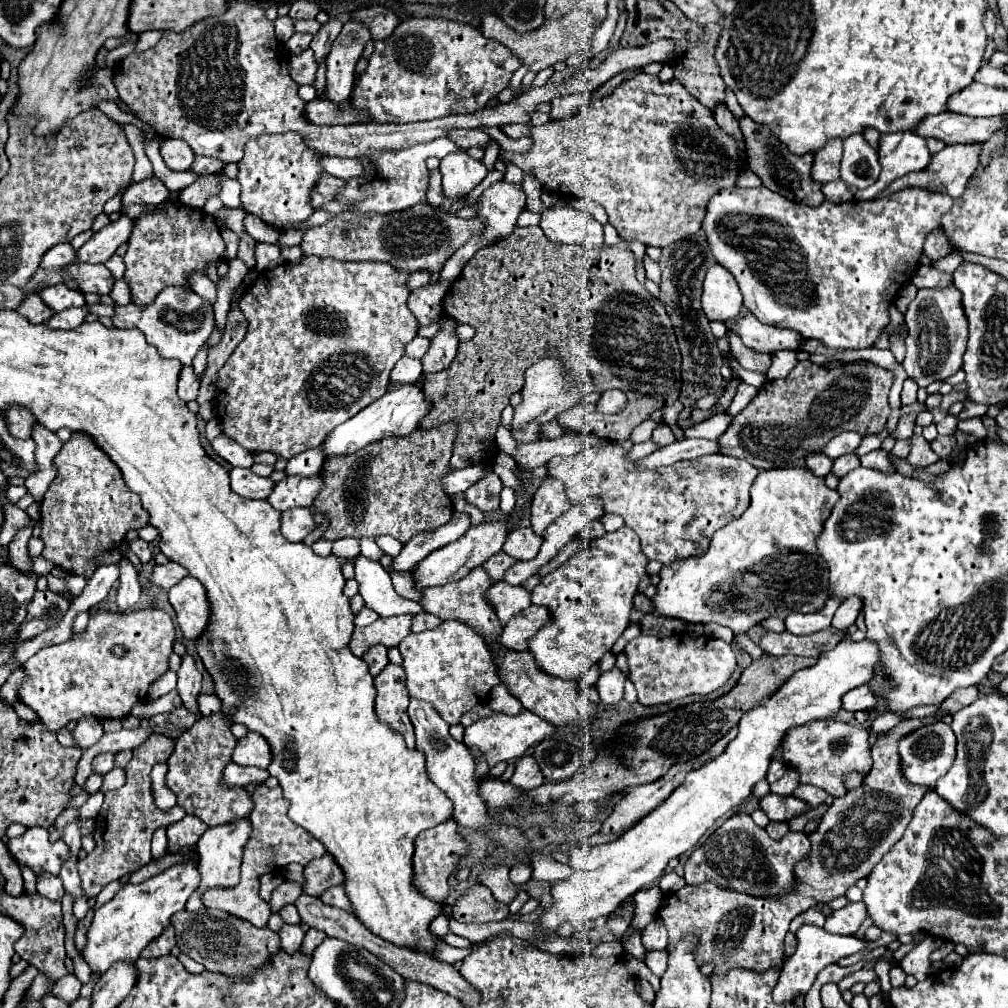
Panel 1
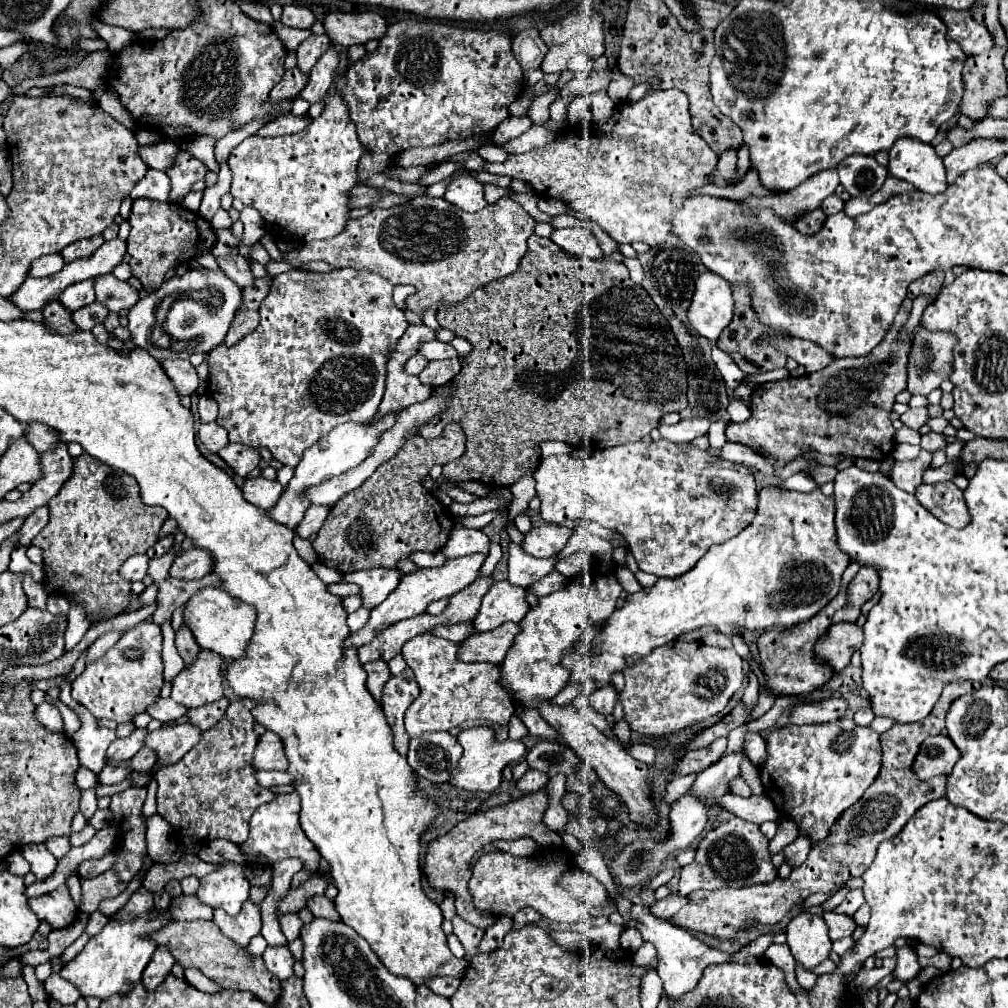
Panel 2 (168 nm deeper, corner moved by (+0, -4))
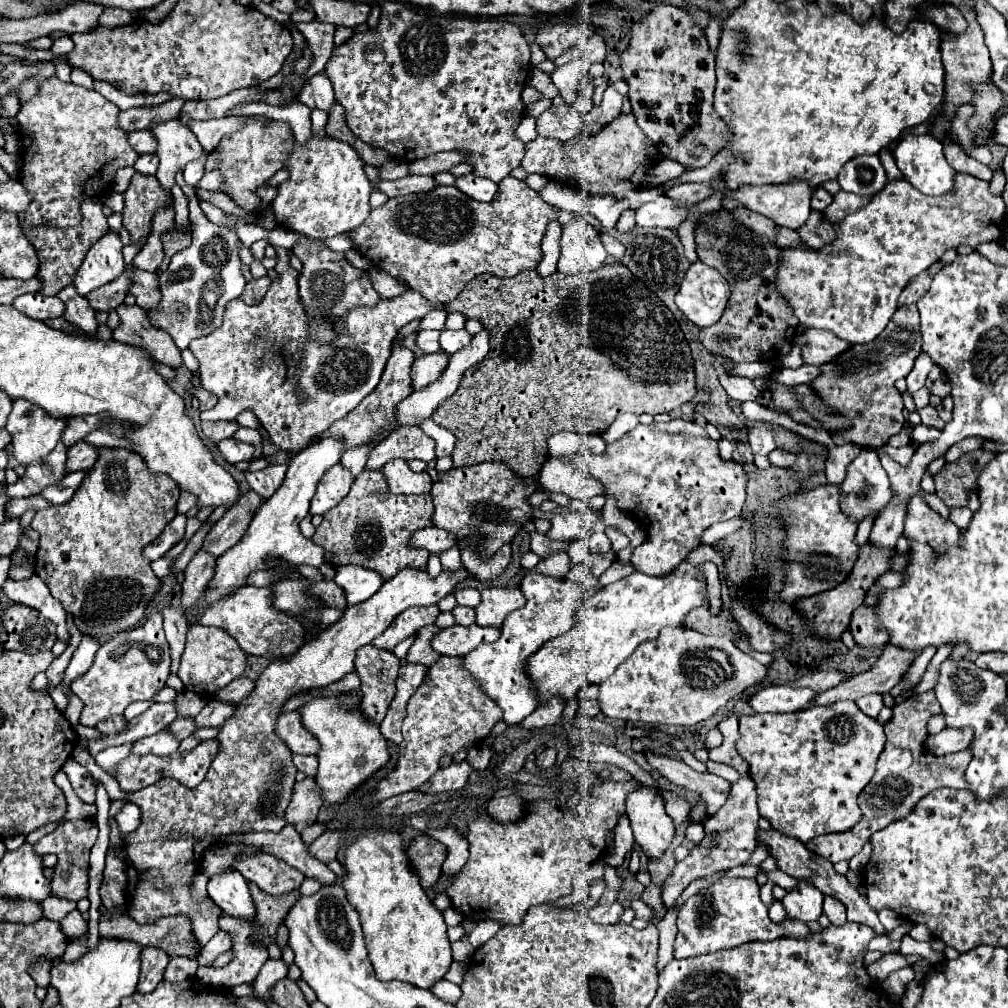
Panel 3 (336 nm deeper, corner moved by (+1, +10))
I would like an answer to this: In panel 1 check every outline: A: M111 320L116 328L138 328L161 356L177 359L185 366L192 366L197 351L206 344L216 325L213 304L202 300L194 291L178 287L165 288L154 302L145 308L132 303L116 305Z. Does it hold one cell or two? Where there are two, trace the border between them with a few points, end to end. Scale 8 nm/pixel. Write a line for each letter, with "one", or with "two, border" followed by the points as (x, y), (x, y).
A: one

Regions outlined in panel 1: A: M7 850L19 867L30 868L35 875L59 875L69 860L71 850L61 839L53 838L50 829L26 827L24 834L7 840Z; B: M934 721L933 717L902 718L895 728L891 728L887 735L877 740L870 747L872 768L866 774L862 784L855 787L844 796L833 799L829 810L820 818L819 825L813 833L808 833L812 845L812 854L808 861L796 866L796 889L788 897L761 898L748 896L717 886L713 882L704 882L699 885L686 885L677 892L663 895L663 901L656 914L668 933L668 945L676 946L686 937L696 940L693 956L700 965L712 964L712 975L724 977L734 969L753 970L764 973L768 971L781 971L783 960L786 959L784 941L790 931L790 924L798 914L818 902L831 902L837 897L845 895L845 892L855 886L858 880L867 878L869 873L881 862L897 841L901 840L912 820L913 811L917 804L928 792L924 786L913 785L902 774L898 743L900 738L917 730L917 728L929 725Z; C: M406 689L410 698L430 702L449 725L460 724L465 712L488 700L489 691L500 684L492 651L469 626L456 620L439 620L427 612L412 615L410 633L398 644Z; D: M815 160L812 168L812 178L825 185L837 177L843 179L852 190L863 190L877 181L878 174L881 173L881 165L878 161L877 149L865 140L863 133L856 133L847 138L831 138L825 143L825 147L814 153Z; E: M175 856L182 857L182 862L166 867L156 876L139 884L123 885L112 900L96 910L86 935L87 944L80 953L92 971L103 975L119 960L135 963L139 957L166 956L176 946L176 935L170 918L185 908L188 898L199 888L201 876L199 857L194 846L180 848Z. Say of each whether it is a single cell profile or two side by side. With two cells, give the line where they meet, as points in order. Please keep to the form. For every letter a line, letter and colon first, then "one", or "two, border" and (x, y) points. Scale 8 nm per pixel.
A: one
B: one
C: two, border (441, 620), (431, 629), (410, 633)
D: two, border (843, 139), (839, 162), (840, 176)
E: two, border (169, 924), (139, 953), (140, 956)

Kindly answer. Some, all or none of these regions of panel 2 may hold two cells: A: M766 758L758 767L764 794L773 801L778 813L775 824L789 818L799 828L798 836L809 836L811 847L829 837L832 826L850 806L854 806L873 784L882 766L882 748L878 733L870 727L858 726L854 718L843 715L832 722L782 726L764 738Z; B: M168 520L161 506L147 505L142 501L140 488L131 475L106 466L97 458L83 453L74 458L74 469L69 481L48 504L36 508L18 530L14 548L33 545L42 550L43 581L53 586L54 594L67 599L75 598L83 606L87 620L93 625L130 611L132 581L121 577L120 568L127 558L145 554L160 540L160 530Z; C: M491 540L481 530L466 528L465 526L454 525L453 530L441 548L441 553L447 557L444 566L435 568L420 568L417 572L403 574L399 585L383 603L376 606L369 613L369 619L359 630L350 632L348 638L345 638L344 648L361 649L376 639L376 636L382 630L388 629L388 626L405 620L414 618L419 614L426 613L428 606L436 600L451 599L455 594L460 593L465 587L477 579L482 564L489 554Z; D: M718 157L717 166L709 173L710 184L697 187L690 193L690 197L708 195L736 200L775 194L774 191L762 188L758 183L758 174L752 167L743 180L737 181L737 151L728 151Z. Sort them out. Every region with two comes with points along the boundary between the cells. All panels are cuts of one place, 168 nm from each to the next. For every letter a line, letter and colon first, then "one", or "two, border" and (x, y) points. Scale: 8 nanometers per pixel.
A: one
B: two, border (48, 504), (48, 522), (30, 540), (31, 544)
C: two, border (485, 556), (480, 552), (475, 552), (447, 559)
D: two, border (738, 182), (726, 186), (710, 184)

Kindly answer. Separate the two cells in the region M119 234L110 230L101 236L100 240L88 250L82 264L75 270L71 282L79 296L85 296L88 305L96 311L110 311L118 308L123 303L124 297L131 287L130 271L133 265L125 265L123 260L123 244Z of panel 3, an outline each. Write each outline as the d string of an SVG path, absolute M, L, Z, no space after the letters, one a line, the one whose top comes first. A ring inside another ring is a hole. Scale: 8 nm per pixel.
M110 230L88 250L71 282L79 296L86 296L104 284L112 283L127 270L123 260L123 244L119 234Z
M127 265L127 270L123 275L112 280L112 283L104 284L101 288L96 288L92 292L86 294L88 305L96 311L110 311L118 308L123 303L124 297L131 287L130 271L133 265Z

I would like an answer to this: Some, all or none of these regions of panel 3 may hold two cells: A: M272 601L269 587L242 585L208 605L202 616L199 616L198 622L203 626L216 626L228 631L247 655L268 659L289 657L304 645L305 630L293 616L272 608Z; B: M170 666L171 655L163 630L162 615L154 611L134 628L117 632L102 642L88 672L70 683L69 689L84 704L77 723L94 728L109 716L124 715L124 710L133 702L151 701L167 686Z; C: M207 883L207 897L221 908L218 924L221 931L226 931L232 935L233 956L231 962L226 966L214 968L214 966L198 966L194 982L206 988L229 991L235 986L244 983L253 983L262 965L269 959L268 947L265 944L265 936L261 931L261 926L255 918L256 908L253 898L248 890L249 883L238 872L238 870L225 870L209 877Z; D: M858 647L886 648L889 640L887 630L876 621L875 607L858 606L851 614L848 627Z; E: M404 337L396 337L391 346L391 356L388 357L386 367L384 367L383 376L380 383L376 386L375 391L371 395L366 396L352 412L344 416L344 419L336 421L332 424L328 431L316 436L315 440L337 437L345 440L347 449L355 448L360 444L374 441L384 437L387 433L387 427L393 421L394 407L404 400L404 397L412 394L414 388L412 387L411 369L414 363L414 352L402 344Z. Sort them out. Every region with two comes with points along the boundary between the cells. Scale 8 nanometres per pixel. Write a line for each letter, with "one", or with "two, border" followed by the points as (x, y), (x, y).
A: one
B: one
C: two, border (221, 911), (241, 918), (254, 917)
D: one
E: one

